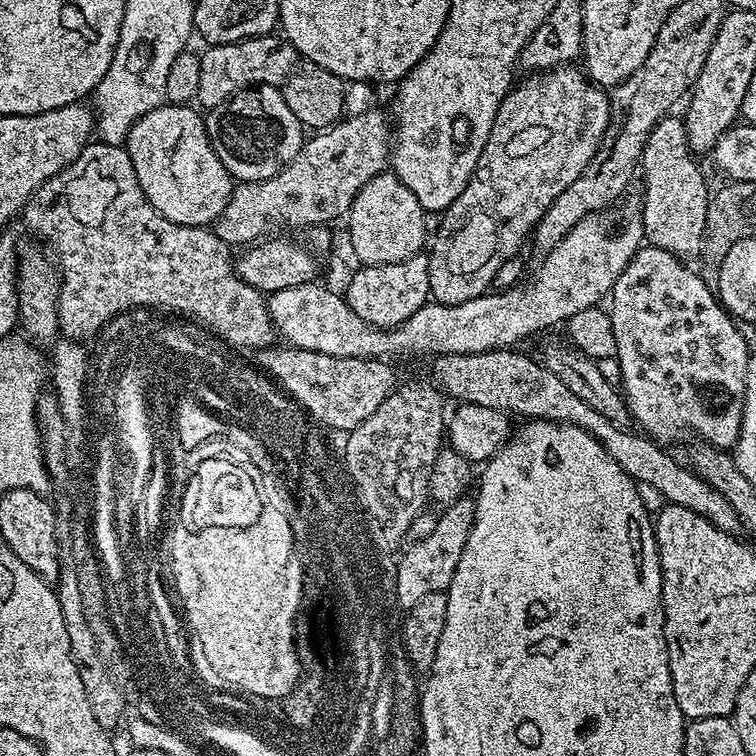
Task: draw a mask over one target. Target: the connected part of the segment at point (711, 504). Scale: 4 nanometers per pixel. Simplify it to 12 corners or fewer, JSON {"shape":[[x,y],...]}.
{"shape":[[520,350],[436,356],[445,397],[586,430],[637,484],[741,531],[657,441],[598,414]]}

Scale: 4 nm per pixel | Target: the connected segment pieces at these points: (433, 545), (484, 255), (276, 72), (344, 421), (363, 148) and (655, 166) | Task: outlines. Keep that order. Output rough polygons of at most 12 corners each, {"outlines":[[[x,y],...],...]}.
{"outlines":[[[455,500],[395,565],[405,610],[448,591],[476,501]],[[517,83],[443,213],[430,296],[461,304],[586,170],[609,93]],[[276,34],[199,53],[204,110],[257,84],[283,85],[295,46]],[[291,346],[255,363],[347,434],[397,387],[391,363]],[[373,106],[246,180],[211,223],[230,246],[328,226],[389,167]],[[665,116],[642,161],[644,239],[699,257],[710,187]]]}

